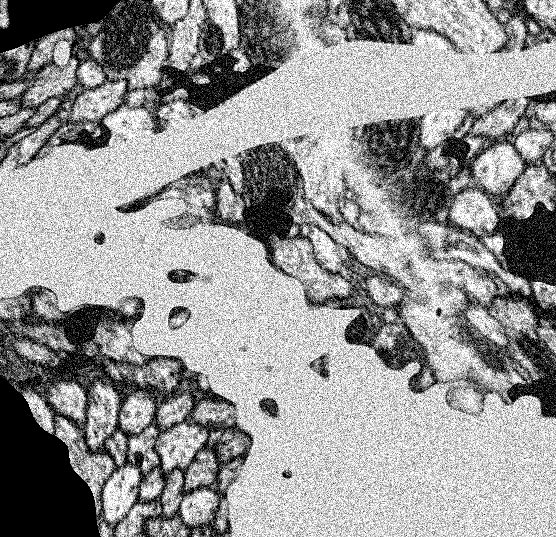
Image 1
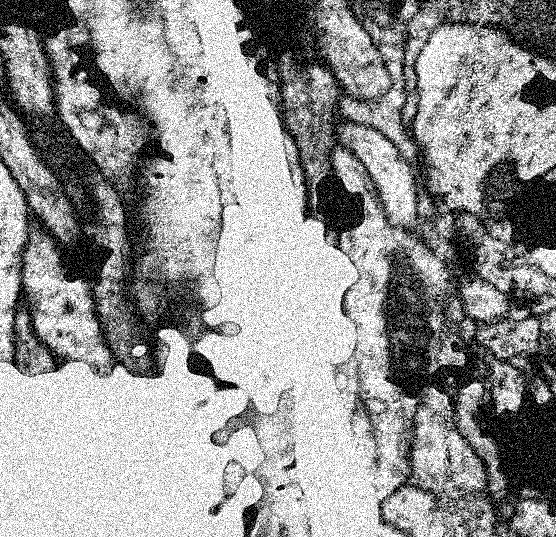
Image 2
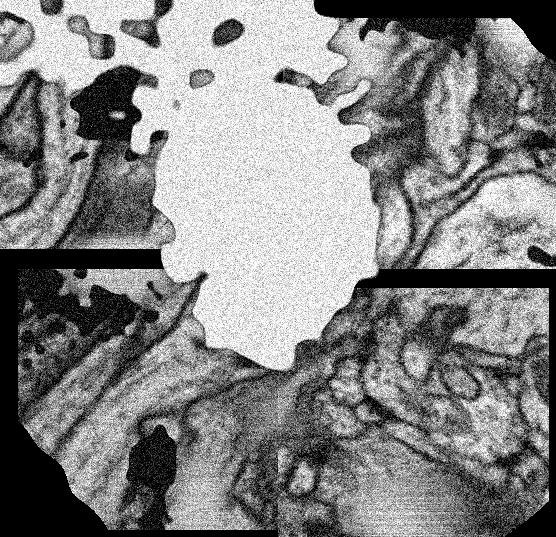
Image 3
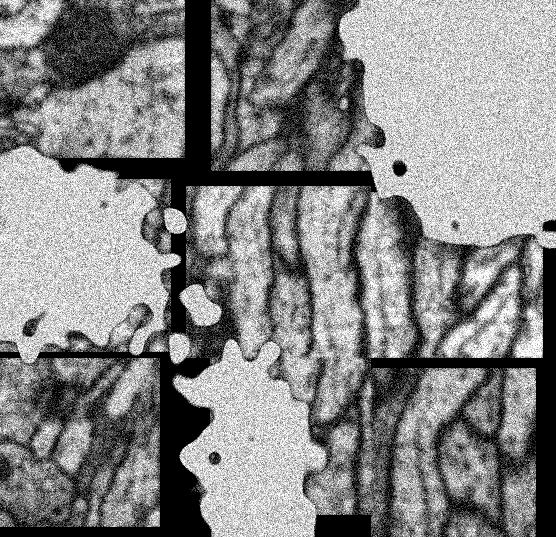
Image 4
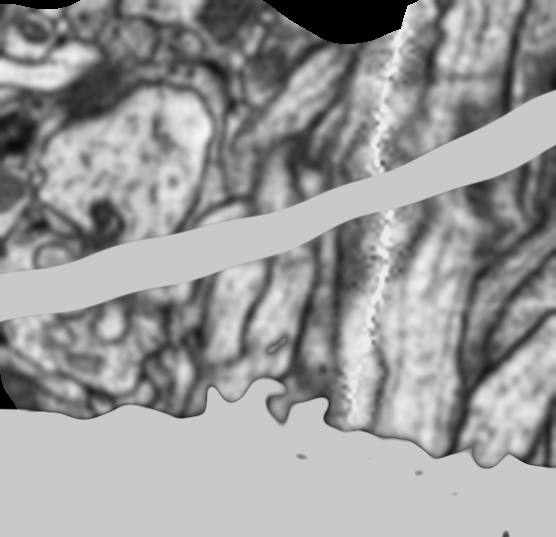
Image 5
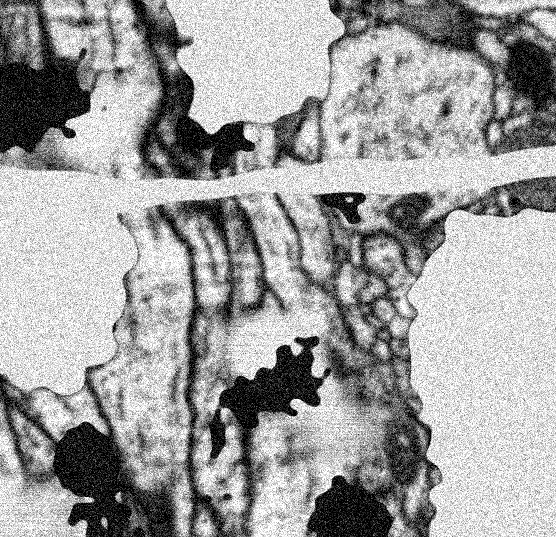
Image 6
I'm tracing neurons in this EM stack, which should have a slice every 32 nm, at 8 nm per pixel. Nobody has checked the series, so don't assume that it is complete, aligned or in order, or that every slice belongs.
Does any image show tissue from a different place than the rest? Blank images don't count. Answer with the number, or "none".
1

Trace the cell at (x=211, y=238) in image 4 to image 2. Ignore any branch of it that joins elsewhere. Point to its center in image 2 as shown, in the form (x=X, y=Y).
(x=394, y=180)

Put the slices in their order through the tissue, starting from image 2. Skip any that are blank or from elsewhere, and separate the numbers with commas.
2, 4, 3, 5, 6

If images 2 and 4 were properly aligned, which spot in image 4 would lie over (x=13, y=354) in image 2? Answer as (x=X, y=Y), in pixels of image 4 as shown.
(x=504, y=396)

